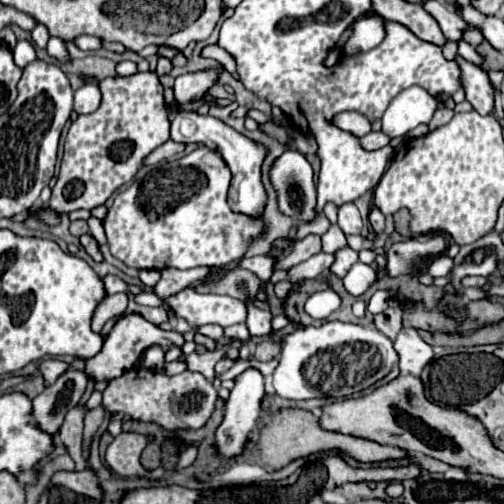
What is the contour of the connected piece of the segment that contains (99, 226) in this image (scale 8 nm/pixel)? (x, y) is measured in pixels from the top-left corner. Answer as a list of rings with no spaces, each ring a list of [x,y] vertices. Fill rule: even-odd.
[[[93,216],[88,220],[89,233],[95,238],[99,246],[102,246],[107,243],[107,238],[105,235],[103,222]]]

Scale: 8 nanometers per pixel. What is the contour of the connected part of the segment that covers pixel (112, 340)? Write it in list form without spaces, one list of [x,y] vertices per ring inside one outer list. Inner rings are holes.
[[[125,315],[117,321],[117,325],[111,329],[111,333],[107,335],[105,343],[103,343],[103,349],[91,357],[91,359],[85,359],[85,375],[93,381],[109,381],[109,379],[115,379],[115,377],[121,377],[125,371],[129,371],[129,367],[135,365],[135,361],[141,357],[141,353],[151,347],[151,345],[161,345],[161,347],[171,347],[171,345],[177,345],[177,347],[183,347],[185,339],[179,331],[165,331],[165,329],[159,329],[155,327],[153,323],[145,321],[141,315]]]

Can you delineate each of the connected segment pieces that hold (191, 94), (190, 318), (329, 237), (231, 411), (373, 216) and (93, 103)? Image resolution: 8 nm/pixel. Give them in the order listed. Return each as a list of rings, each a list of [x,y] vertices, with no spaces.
[[[207,69],[207,71],[185,73],[175,77],[175,85],[173,85],[175,101],[181,105],[189,101],[199,101],[205,95],[205,91],[215,83],[217,75],[219,75],[217,69]]]
[[[183,289],[167,299],[161,299],[153,291],[141,291],[135,295],[135,303],[163,307],[167,305],[177,317],[183,317],[189,325],[201,327],[207,323],[217,323],[229,327],[235,323],[245,323],[247,301],[229,295],[199,295],[193,289]]]
[[[333,225],[327,233],[325,233],[325,253],[335,253],[337,249],[341,247],[347,247],[347,241],[345,241],[345,233]]]
[[[247,369],[239,377],[235,377],[235,387],[225,405],[223,421],[215,431],[215,447],[223,457],[237,457],[243,453],[247,441],[253,437],[259,417],[261,417],[261,401],[263,401],[263,375],[257,369]]]
[[[375,205],[369,211],[369,223],[371,223],[371,227],[373,227],[375,233],[381,233],[383,227],[385,227],[385,217],[383,217],[383,213]]]
[[[85,83],[83,87],[79,87],[75,91],[75,99],[73,99],[73,111],[75,113],[87,115],[87,113],[93,113],[99,105],[101,105],[101,91],[97,85]]]

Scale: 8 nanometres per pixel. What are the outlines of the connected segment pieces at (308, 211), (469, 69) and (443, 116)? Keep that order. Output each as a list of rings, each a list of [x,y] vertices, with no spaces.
[[[287,149],[271,169],[271,183],[279,193],[281,213],[309,223],[315,219],[315,173],[295,149]]]
[[[457,55],[457,63],[461,67],[461,79],[463,79],[463,89],[467,95],[467,101],[473,105],[475,111],[481,115],[489,115],[495,111],[495,89],[491,85],[489,73],[463,57]]]
[[[439,107],[439,109],[435,111],[435,115],[433,115],[431,123],[429,123],[429,129],[433,131],[433,129],[437,129],[437,127],[441,127],[441,125],[449,123],[449,121],[451,121],[451,117],[453,117],[453,109],[447,109],[447,107]]]

